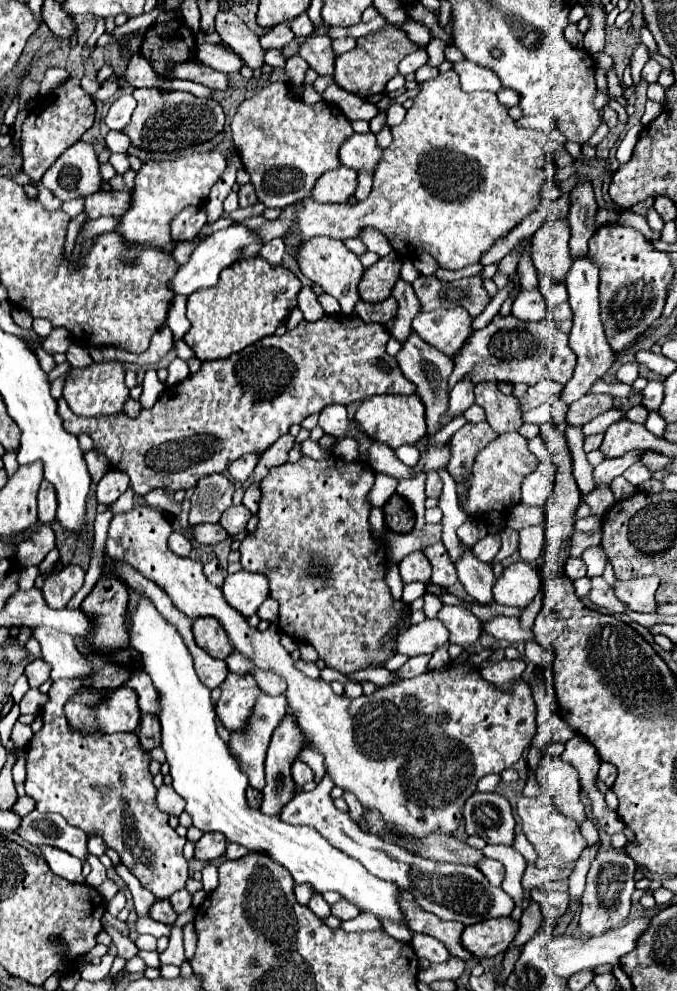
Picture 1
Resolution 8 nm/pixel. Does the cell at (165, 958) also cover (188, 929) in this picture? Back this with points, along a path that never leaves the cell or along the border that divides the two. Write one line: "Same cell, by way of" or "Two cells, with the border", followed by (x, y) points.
Two cells, with the border (182, 927), (185, 954), (187, 959)

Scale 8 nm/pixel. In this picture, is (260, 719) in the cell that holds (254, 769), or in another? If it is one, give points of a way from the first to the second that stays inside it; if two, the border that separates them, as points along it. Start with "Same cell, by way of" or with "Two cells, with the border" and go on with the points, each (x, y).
Same cell, by way of (256, 744)

